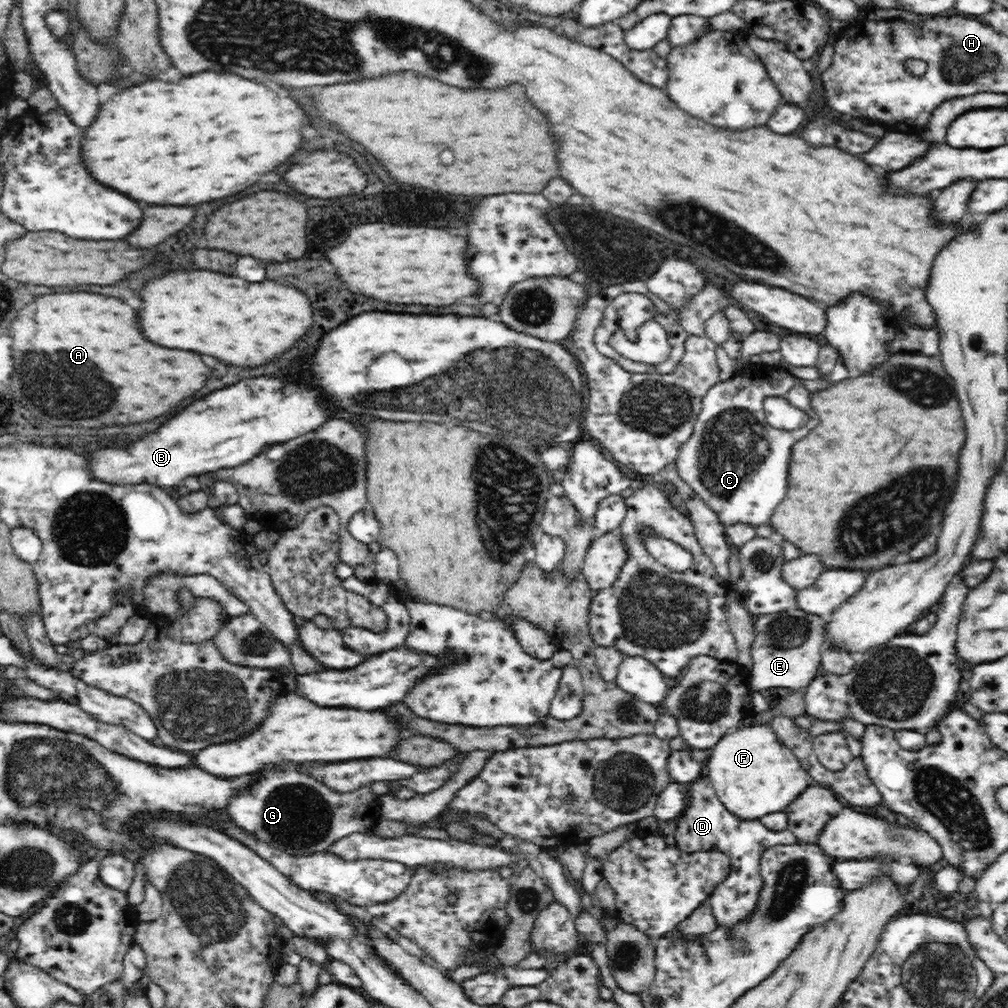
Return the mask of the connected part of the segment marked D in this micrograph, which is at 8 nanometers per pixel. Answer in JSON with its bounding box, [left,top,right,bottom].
[674,777,798,926]

